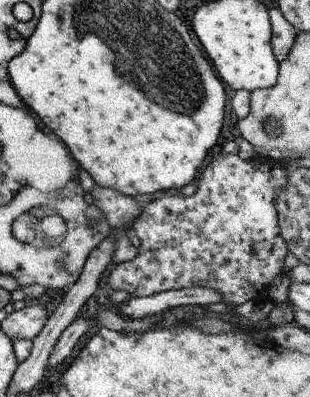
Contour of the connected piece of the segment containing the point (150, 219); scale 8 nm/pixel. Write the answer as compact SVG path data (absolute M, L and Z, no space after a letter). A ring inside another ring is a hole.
M233 154L222 157L211 155L205 163L204 172L200 174L200 180L198 180L198 186L196 186L197 189L191 196L164 196L163 198L158 198L141 205L141 213L135 220L131 231L141 242L141 245L138 247L139 254L133 260L118 263L116 268L113 268L110 276L108 276L108 288L114 291L126 291L132 297L149 297L162 291L185 289L186 287L200 285L201 287L210 287L211 289L219 290L219 293L222 293L225 298L223 302L229 305L235 306L248 302L248 300L257 300L261 296L261 293L268 292L270 283L285 269L284 258L288 256L289 250L286 246L286 241L281 237L279 214L275 203L277 202L279 193L287 186L288 175L289 169L278 161L271 161L266 158L256 158L255 160L247 161L241 156Z

